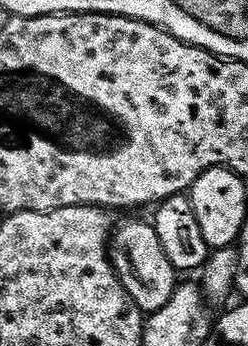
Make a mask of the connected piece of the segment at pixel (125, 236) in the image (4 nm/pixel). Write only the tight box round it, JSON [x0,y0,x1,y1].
[109,219,179,313]

